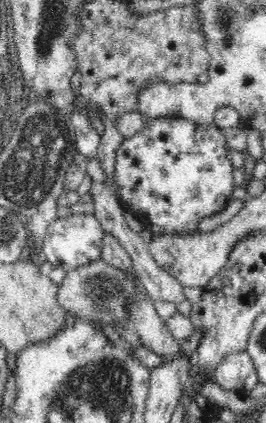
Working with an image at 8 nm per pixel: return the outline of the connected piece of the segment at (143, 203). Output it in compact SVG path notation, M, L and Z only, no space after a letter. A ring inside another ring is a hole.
M150 117L144 125L144 129L136 135L132 135L130 139L124 139L122 145L116 151L116 171L114 171L114 182L118 188L118 196L121 203L125 208L138 211L142 213L152 225L160 227L164 234L177 234L186 236L192 233L198 225L198 221L202 218L210 217L219 211L222 211L231 199L232 191L234 190L234 178L232 178L233 163L227 157L226 138L222 134L221 129L215 124L210 125L197 125L193 121L187 119L180 119L179 117Z

